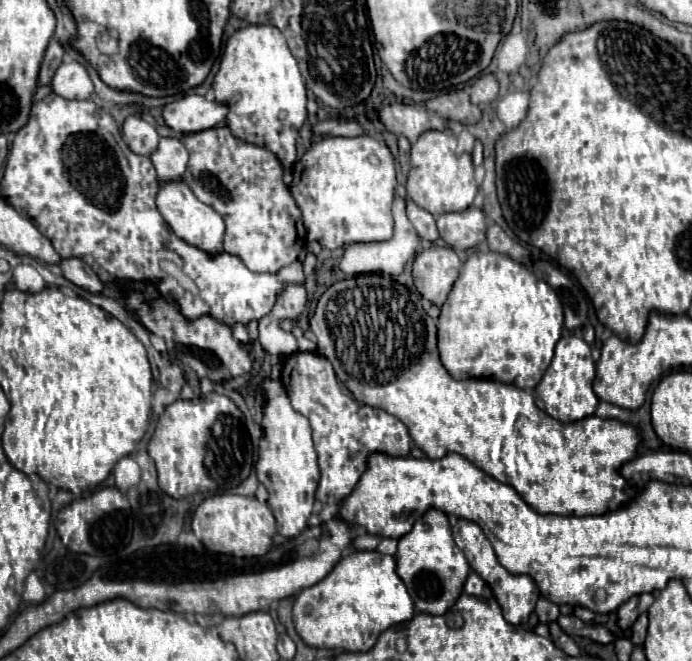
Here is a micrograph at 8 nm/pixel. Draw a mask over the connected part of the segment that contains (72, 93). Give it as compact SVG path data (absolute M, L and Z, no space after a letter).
M67 59L57 69L53 81L51 81L53 93L65 97L65 99L89 99L93 95L93 81L85 67L79 61Z

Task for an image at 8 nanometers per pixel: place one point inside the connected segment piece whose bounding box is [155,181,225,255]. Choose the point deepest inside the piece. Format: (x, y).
(193, 221)

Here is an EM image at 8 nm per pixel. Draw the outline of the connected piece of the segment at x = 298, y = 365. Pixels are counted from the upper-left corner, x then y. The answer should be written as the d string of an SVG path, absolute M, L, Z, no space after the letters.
M291 353L281 369L283 387L291 399L295 411L305 415L313 429L313 445L319 457L319 487L315 499L331 505L339 505L357 485L365 471L367 457L371 453L387 453L393 457L405 457L411 451L411 437L407 427L383 409L375 409L357 403L345 395L339 387L339 379L333 365L317 353Z

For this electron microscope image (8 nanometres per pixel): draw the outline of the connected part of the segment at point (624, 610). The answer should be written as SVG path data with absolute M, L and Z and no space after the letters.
M635 595L633 599L629 599L627 603L621 605L621 609L617 611L617 615L619 615L619 627L621 627L621 629L631 627L633 621L639 617L639 609L637 609L637 605L639 605L639 597L637 597L637 595Z

